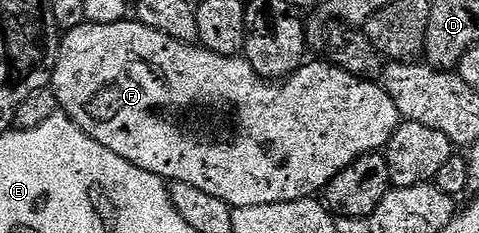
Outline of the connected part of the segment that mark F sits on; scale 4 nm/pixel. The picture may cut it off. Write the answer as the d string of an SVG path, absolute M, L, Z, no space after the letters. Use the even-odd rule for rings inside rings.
M136 19L106 25L86 23L68 30L62 36L51 88L57 97L60 112L70 117L84 133L91 135L91 139L115 151L115 155L135 163L135 167L143 167L143 171L151 171L164 177L166 182L191 183L191 187L199 187L199 191L207 191L207 195L223 199L223 203L227 203L233 209L263 207L271 203L308 201L316 198L329 186L331 179L335 179L335 175L339 175L348 165L355 163L355 159L384 150L399 124L395 103L380 84L359 79L328 60L311 61L301 65L300 69L284 83L270 83L252 69L244 56L224 57L212 53L200 44L176 41Z

